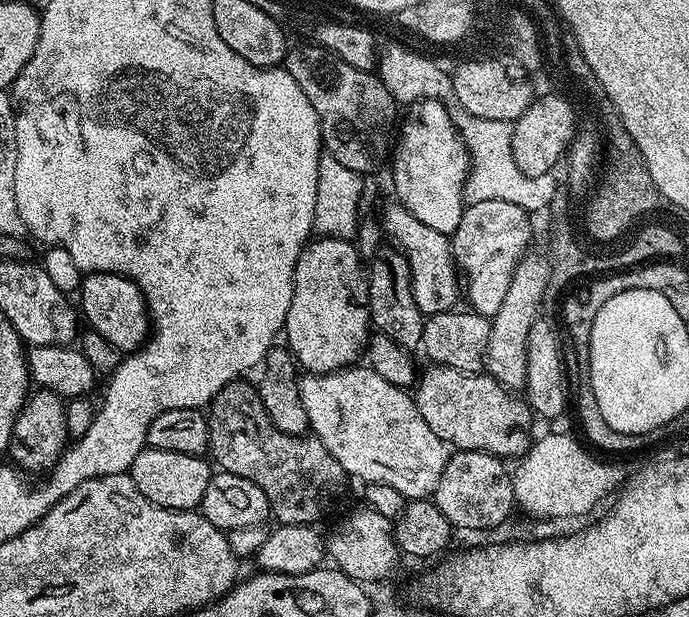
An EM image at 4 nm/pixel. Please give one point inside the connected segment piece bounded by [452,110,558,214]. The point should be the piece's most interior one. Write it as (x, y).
(493, 176)

